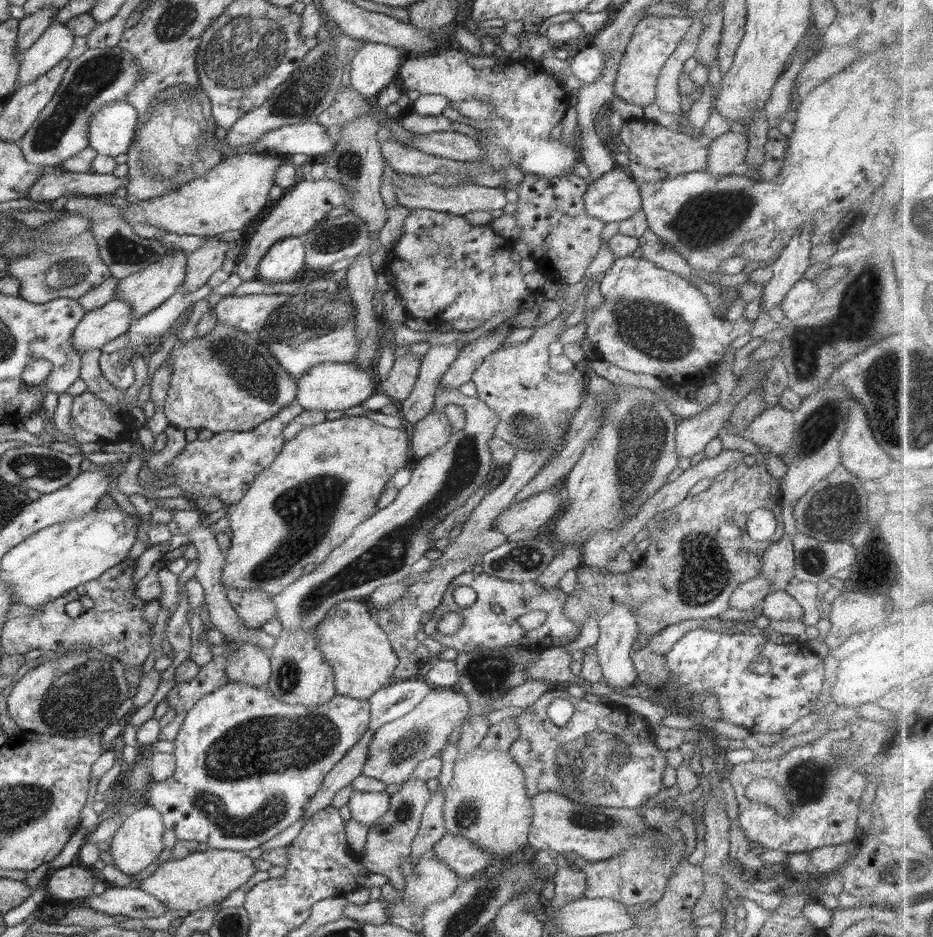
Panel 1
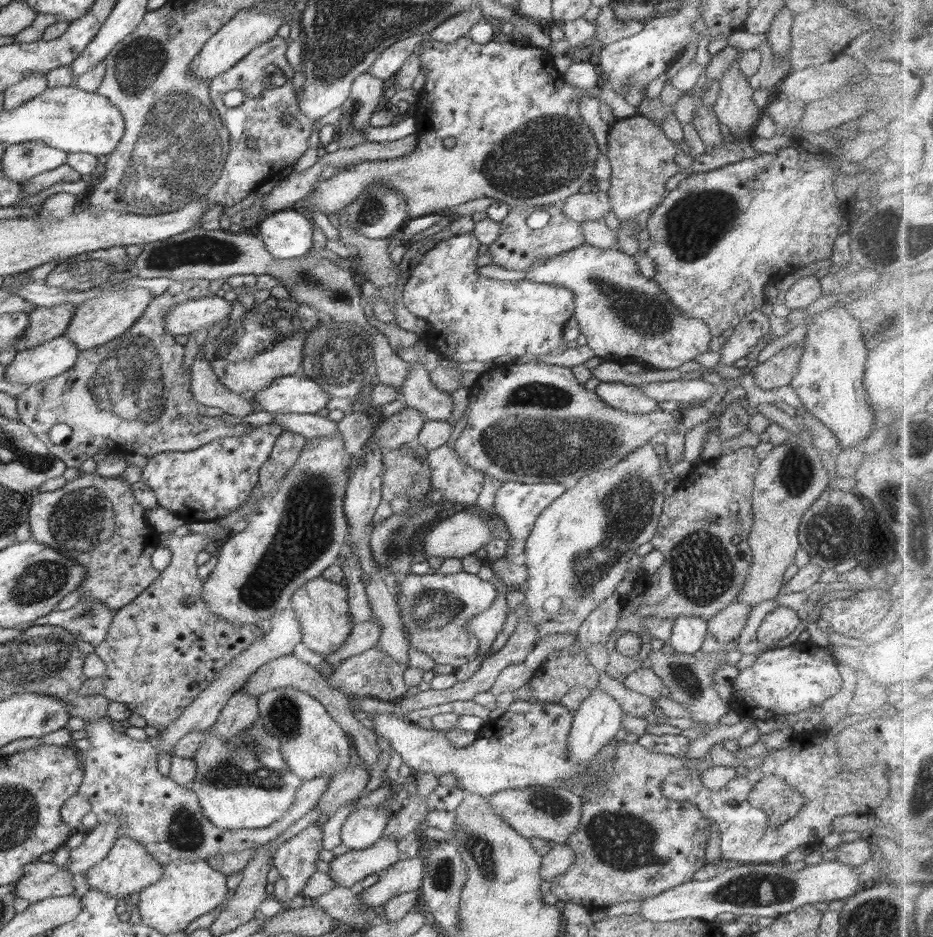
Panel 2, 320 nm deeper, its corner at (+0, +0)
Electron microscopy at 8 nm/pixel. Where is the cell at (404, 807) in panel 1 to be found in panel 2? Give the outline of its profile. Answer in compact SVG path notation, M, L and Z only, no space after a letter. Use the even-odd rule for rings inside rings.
M380 838L368 849L342 852L342 855L329 862L330 870L327 873L336 887L358 887L366 876L378 874L401 859L397 845L398 841Z

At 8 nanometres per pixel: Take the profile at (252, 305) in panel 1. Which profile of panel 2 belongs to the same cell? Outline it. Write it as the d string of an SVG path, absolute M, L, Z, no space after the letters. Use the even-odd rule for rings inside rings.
M208 296L192 299L171 306L163 316L163 325L168 334L189 335L194 330L218 324L229 316L233 305L224 297Z

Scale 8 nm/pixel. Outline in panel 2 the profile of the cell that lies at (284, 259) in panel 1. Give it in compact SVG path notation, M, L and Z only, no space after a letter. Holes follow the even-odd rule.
M297 207L275 211L258 226L259 237L277 259L303 256L313 248L314 222Z

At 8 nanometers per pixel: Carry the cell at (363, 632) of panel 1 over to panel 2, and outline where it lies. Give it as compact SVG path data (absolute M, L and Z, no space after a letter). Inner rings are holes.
M323 577L314 578L296 590L291 598L291 609L302 629L302 640L306 648L320 654L324 660L335 653L348 640L354 623L350 619L347 588L343 583L330 582Z

